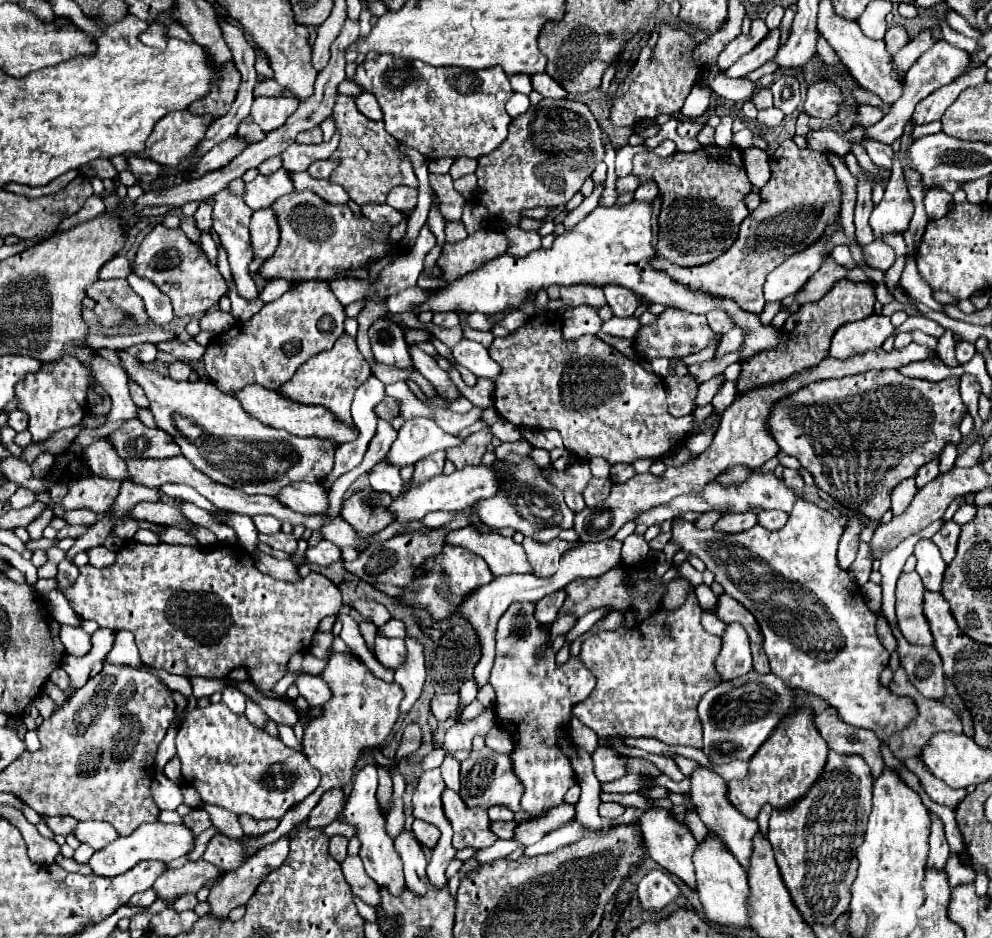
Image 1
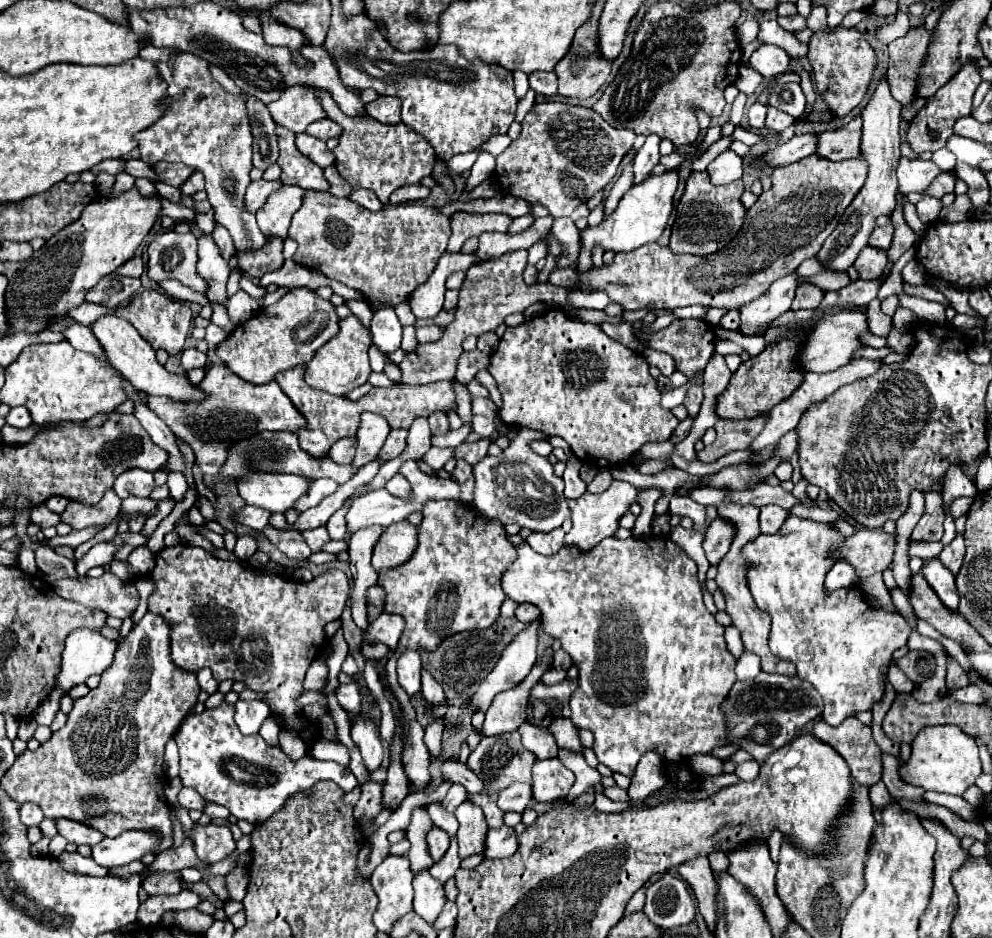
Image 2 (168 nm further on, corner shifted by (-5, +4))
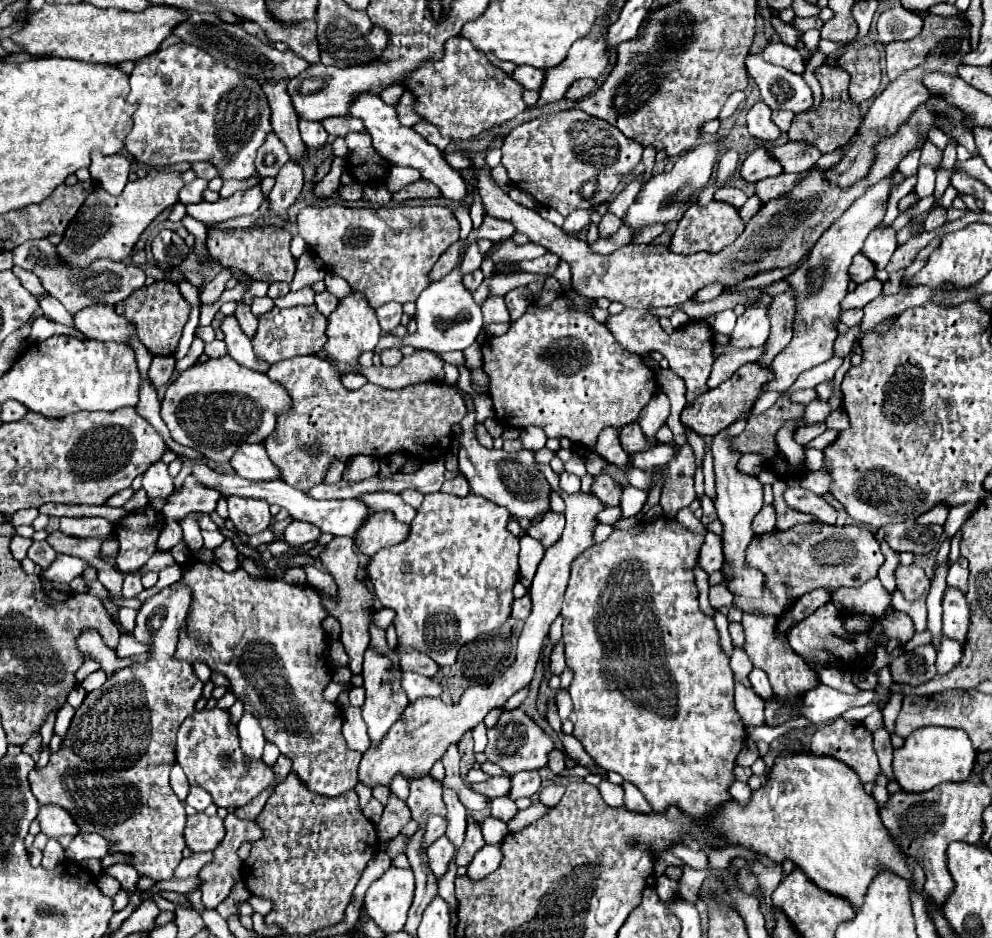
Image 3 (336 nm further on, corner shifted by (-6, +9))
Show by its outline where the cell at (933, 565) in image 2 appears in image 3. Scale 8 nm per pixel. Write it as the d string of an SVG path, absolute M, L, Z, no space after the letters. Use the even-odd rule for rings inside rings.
M947 587L943 595L943 635L965 645L967 631L969 631L969 605L963 593L959 593L953 587Z

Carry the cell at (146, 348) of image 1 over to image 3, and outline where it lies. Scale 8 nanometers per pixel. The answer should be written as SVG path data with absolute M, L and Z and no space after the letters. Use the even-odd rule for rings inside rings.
M155 355L153 363L149 367L151 385L155 389L159 389L161 385L167 385L173 375L173 367L175 367L175 359L171 355Z

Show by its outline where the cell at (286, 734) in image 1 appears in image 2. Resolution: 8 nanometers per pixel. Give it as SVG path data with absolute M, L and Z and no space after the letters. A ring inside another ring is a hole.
M324 738L316 740L307 754L317 760L334 761L348 766L348 748L344 744L332 744L332 741Z

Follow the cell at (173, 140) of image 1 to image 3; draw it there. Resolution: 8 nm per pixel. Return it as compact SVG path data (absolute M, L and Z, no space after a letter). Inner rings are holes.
M177 43L139 59L129 77L129 85L131 91L127 101L135 103L137 111L133 113L133 127L123 143L137 161L151 167L165 167L184 161L209 162L221 171L223 179L241 181L255 173L255 153L267 135L273 133L271 107L267 105L267 97L255 77L235 73L195 45Z

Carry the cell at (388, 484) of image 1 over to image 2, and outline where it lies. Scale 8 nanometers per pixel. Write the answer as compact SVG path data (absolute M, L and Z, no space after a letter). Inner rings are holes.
M396 474L392 480L388 480L386 490L392 496L398 496L398 498L408 498L410 496L410 484L406 482L406 478L402 478L402 474Z

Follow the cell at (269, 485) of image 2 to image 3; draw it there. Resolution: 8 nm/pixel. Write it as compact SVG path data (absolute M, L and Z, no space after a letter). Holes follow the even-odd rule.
M251 443L251 445L239 445L235 455L231 457L231 467L237 475L251 479L251 481L273 481L279 479L279 469L271 463L267 457L263 443Z

